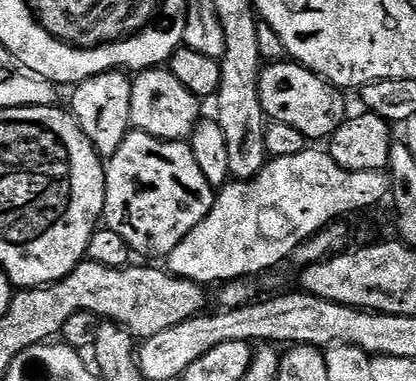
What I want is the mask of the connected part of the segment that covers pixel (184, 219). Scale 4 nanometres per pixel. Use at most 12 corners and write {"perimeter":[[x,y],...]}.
{"perimeter":[[131,129],[105,163],[105,229],[165,259],[215,187],[189,141]]}

